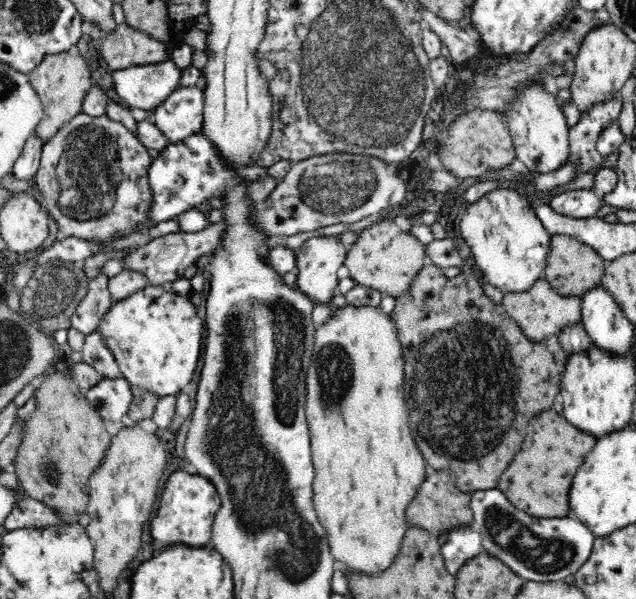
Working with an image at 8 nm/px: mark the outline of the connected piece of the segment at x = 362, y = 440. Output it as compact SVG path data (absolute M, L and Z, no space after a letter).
M346 304L337 307L324 323L314 329L314 347L310 365L307 369L306 377L306 416L309 430L311 430L311 458L315 460L315 506L319 512L319 520L323 522L323 527L327 531L327 541L331 547L331 554L335 557L338 566L346 566L353 571L363 571L375 574L384 571L389 565L393 564L394 558L399 552L403 533L408 524L405 519L405 507L415 496L416 488L425 482L427 476L427 464L422 454L417 450L411 432L409 432L409 416L404 400L404 366L405 359L403 345L399 341L397 327L391 319L391 315L385 313L379 306L354 306Z

